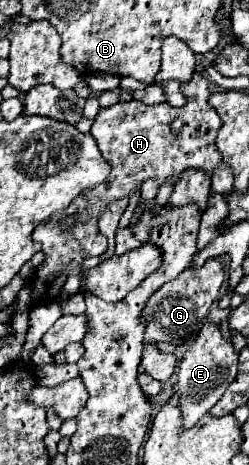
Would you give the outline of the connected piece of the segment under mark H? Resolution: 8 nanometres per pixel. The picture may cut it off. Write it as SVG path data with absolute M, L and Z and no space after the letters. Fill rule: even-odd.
M193 72L193 78L181 84L181 94L187 98L187 104L181 108L173 108L167 102L149 106L139 100L99 108L91 126L91 134L97 140L103 158L113 166L113 174L105 180L105 184L89 190L89 194L81 194L81 198L71 202L69 210L65 210L65 216L79 214L73 230L57 230L57 214L33 230L33 240L43 244L41 252L45 254L45 260L35 268L35 272L31 272L27 280L31 288L29 310L37 304L57 302L69 272L81 266L85 258L101 256L105 252L107 238L99 232L97 222L101 210L111 202L129 198L145 180L157 180L159 184L165 184L173 178L173 182L179 182L179 174L189 168L201 170L207 176L213 176L213 172L219 168L221 154L217 154L215 136L223 122L209 104L209 80L203 78L203 74Z

